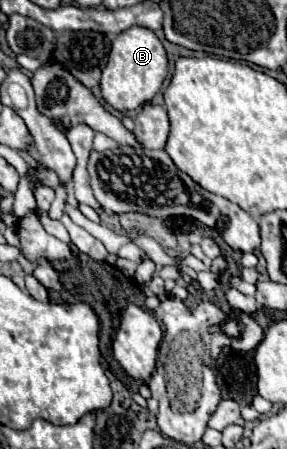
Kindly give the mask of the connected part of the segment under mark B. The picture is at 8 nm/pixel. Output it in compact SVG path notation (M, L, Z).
M129 27L127 31L119 33L111 45L109 61L101 75L101 95L113 109L121 113L133 111L155 97L163 85L163 79L167 77L167 67L169 63L165 49L155 33L145 27Z

